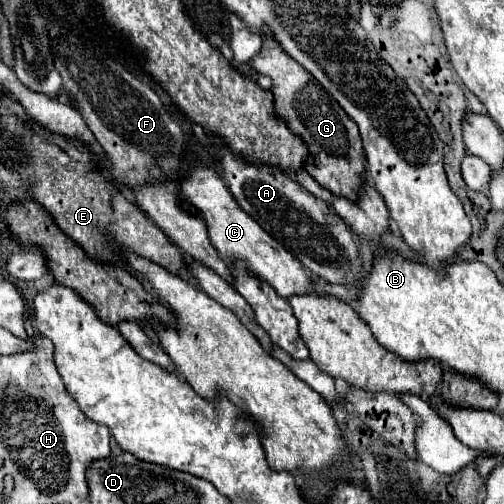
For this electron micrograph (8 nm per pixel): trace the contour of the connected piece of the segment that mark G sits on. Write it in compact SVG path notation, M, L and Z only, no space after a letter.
M262 27L262 49L250 59L250 67L272 79L274 113L290 127L290 131L304 139L308 147L308 159L302 165L320 187L326 187L334 195L344 195L346 199L356 199L356 191L364 183L364 149L358 127L348 119L344 109L328 95L328 91L294 59L290 59L268 27Z

